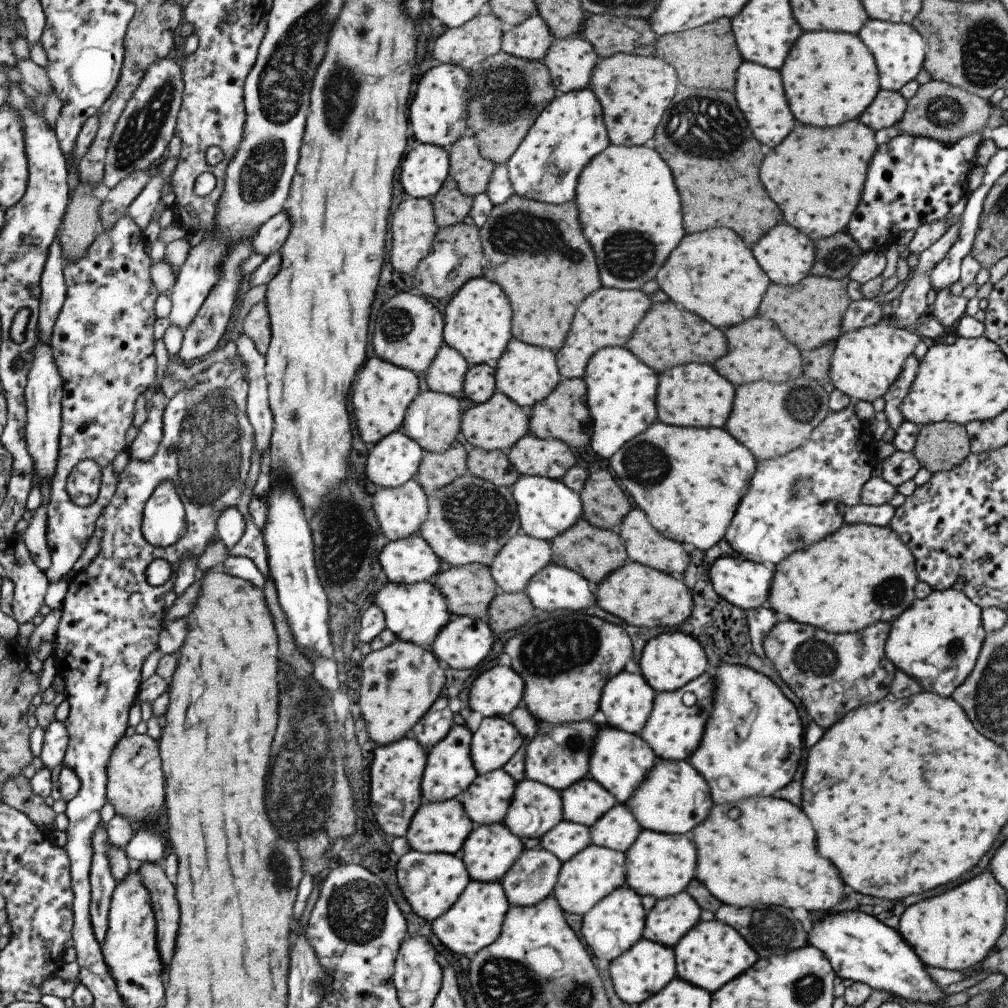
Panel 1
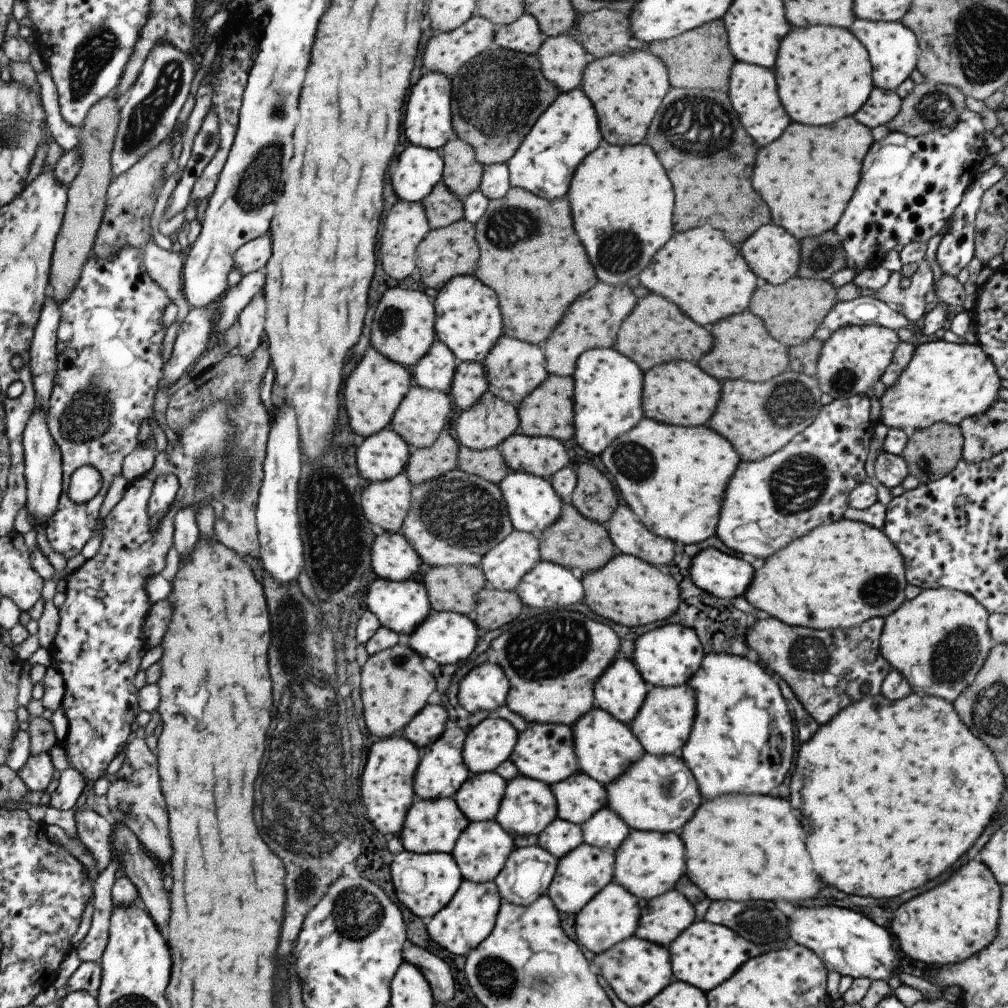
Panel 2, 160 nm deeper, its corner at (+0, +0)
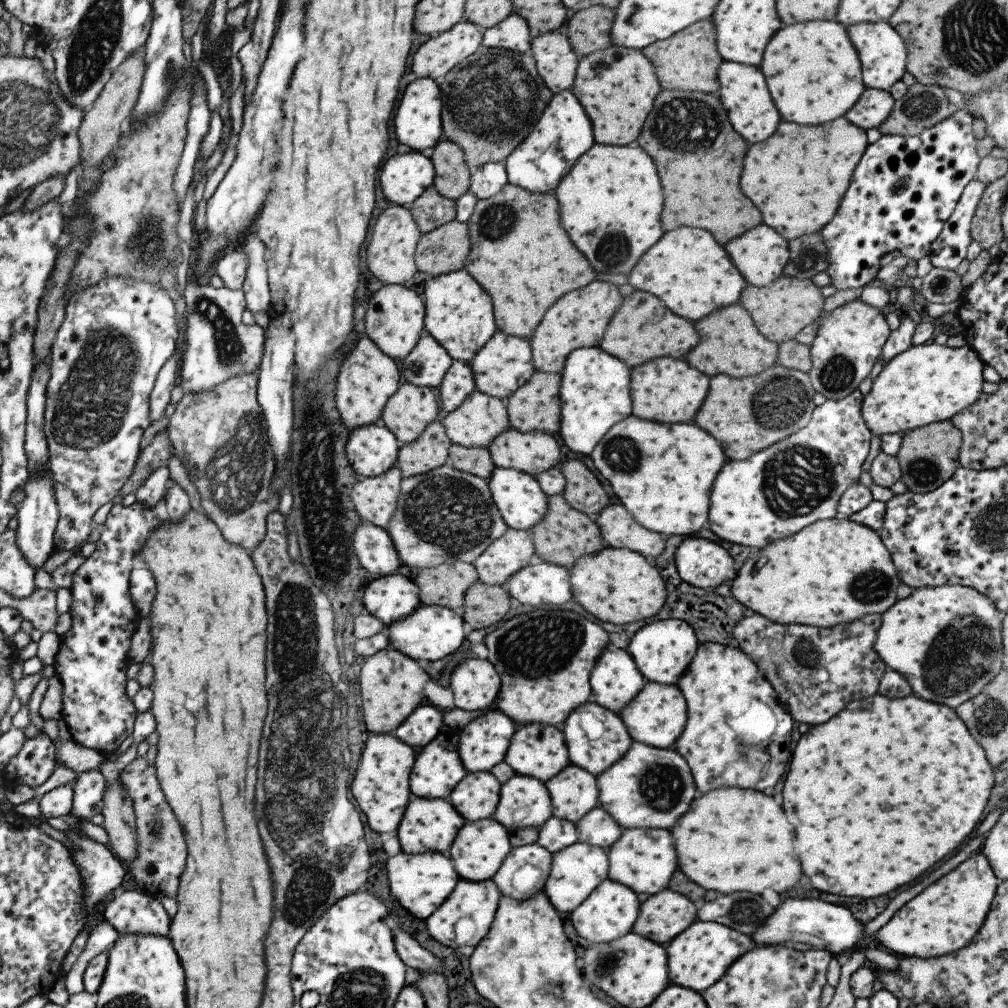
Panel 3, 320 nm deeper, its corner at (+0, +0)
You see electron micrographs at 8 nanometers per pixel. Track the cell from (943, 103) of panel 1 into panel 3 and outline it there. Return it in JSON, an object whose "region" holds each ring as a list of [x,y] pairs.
{"region":[[[914,83],[906,88],[901,98],[894,100],[889,116],[878,126],[882,135],[899,135],[910,137],[919,134],[922,130],[937,124],[947,118],[954,108],[947,102],[943,89],[937,85],[922,85]]]}

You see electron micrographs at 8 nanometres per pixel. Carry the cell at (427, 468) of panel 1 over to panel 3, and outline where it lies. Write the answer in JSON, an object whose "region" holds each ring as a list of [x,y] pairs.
{"region":[[[435,419],[412,443],[400,445],[395,466],[402,478],[425,474],[448,463],[447,451],[450,446],[443,425]]]}

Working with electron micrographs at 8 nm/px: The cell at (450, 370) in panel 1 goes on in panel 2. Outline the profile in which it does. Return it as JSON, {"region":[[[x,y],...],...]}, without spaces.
{"region":[[[435,338],[427,352],[408,369],[418,387],[447,392],[456,363],[451,351]]]}

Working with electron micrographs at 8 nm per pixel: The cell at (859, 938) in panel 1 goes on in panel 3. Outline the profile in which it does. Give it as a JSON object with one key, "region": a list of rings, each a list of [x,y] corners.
{"region":[[[787,898],[783,900],[767,918],[761,926],[757,926],[749,937],[756,945],[781,945],[795,944],[802,942],[810,944],[813,948],[828,950],[833,957],[839,952],[857,950],[855,944],[858,942],[870,942],[867,937],[863,938],[863,926],[853,918],[852,914],[841,906],[823,902],[823,900],[813,900],[813,898]]]}

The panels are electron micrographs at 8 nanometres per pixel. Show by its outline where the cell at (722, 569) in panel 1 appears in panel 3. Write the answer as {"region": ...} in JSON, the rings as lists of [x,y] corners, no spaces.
{"region":[[[693,535],[683,537],[675,548],[674,565],[683,582],[700,589],[713,590],[723,581],[731,582],[737,572],[722,546]]]}

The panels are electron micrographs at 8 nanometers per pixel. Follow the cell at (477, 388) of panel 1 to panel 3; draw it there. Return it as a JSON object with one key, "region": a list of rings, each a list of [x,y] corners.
{"region":[[[458,360],[452,361],[437,387],[441,408],[447,412],[454,411],[475,389],[469,364]]]}

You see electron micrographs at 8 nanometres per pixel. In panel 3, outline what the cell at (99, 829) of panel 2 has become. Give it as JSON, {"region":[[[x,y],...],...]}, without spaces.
{"region":[[[97,768],[78,773],[74,784],[73,816],[81,822],[89,821],[95,812],[95,806],[104,799],[107,787],[105,776]]]}

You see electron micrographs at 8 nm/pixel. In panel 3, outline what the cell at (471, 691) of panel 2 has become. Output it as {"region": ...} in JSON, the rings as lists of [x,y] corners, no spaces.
{"region":[[[470,658],[455,666],[449,676],[452,703],[464,711],[485,711],[497,698],[500,678],[487,659]]]}

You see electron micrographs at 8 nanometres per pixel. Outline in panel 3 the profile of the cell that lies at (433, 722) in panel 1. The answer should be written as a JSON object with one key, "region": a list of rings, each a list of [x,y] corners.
{"region":[[[423,703],[415,707],[414,711],[397,728],[394,728],[391,734],[417,752],[444,728],[442,713],[435,706]]]}

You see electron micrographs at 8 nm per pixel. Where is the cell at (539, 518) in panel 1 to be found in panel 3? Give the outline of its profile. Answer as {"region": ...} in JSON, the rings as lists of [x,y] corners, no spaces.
{"region":[[[496,467],[487,482],[491,498],[508,527],[529,531],[546,513],[548,496],[542,491],[534,476],[515,469]]]}

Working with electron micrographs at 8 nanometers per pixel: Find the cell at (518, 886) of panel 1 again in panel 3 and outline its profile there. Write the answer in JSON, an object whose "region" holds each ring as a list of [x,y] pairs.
{"region":[[[538,842],[512,847],[491,880],[501,895],[525,900],[542,890],[551,859],[552,853]]]}

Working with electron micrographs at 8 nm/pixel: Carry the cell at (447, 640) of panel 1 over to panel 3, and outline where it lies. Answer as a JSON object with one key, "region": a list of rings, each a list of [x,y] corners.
{"region":[[[419,603],[409,615],[385,627],[384,633],[389,641],[389,646],[397,652],[403,653],[403,656],[408,656],[416,661],[422,658],[427,662],[435,662],[435,660],[455,652],[461,646],[461,642],[466,637],[463,634],[463,622],[464,620],[451,609]]]}

